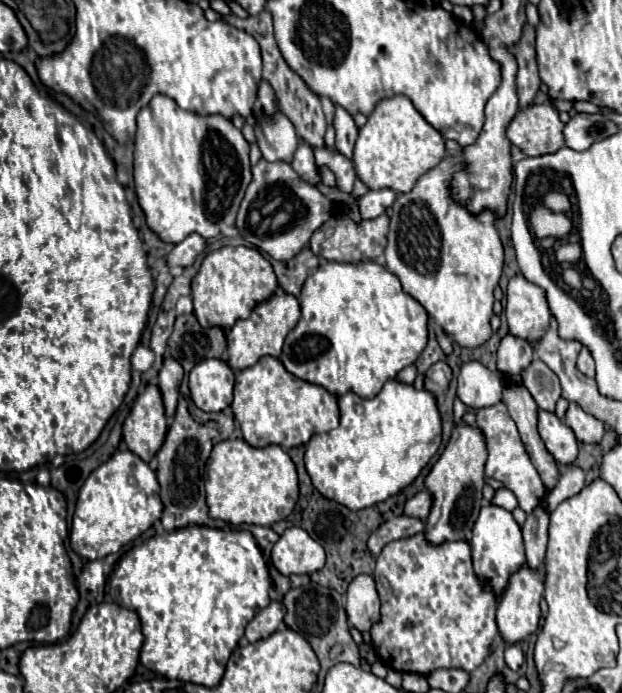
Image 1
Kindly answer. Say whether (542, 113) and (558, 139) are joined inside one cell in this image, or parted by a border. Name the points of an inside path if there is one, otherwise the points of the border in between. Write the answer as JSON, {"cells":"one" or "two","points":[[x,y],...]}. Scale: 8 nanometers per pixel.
{"cells":"one","points":[[554,119]]}

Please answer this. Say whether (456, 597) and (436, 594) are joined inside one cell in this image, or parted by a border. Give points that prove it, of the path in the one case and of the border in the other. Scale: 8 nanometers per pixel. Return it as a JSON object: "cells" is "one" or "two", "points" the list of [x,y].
{"cells":"one","points":[[445,599]]}

